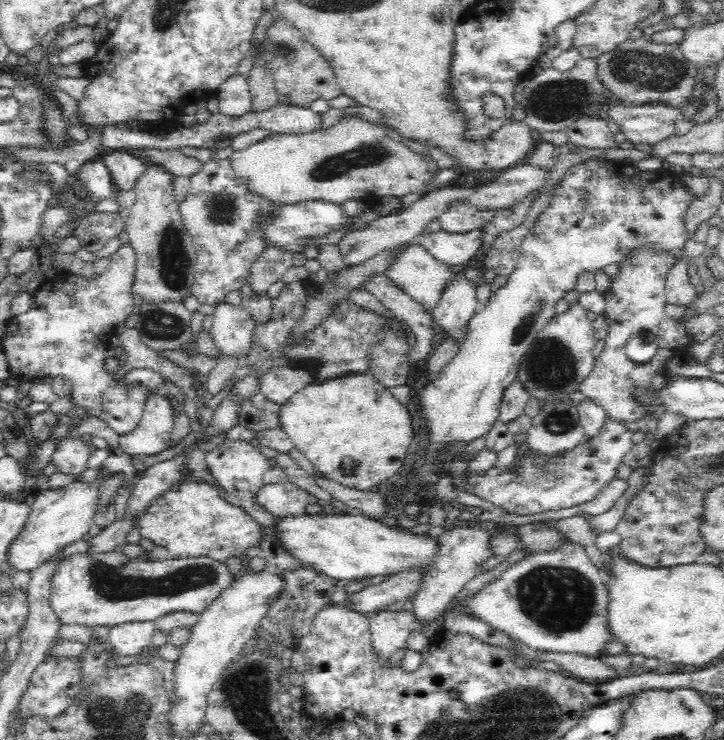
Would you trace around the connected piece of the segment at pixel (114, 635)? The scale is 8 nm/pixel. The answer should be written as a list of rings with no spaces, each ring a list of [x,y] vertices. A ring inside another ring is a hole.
[[[154,621],[118,624],[109,629],[106,640],[112,643],[116,654],[134,656],[150,645],[155,626]]]

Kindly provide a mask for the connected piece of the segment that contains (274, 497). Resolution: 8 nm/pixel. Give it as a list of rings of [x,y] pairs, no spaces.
[[[289,480],[283,483],[263,485],[256,494],[256,501],[279,520],[287,516],[307,514],[306,506],[317,502],[317,498],[300,489]]]

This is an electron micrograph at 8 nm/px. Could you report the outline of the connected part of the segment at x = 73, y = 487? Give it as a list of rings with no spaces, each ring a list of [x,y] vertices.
[[[83,480],[70,482],[56,490],[49,488],[31,493],[28,498],[31,507],[28,520],[8,550],[10,565],[14,566],[16,571],[35,571],[66,546],[77,540],[86,539],[85,534],[94,523],[92,518],[96,510],[101,508],[98,507],[98,496],[98,483]]]

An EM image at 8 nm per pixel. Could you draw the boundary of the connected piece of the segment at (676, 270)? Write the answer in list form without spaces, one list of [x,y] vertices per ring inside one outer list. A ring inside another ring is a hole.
[[[680,260],[672,264],[664,278],[665,302],[673,305],[690,306],[695,298],[694,286],[688,277],[688,264],[686,260]]]

